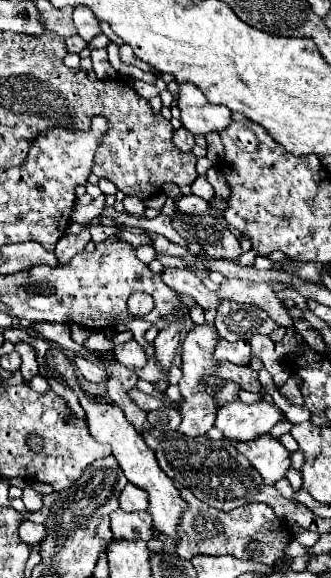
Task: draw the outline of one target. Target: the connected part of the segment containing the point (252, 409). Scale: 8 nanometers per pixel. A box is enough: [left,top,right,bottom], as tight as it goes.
[215,400,283,442]

